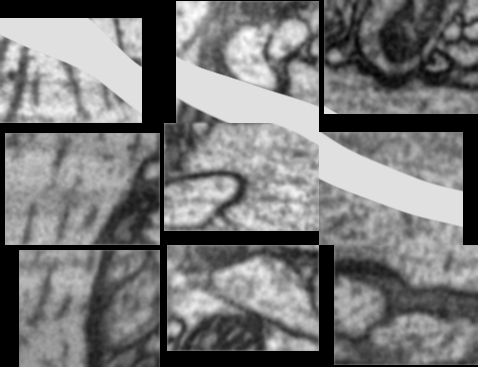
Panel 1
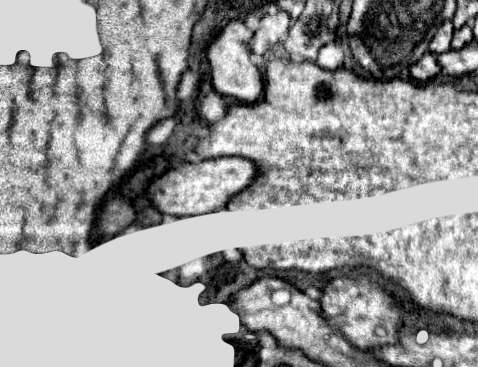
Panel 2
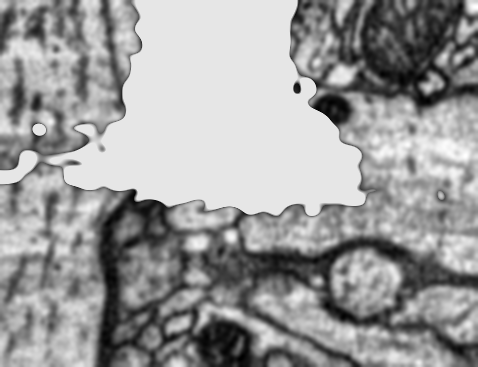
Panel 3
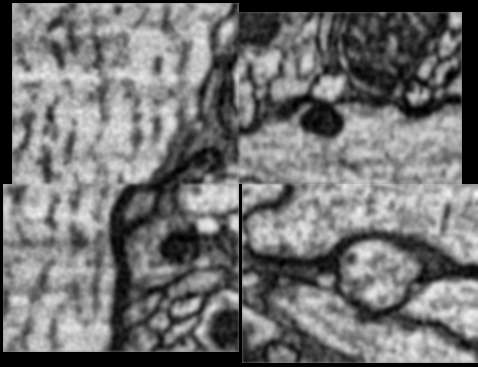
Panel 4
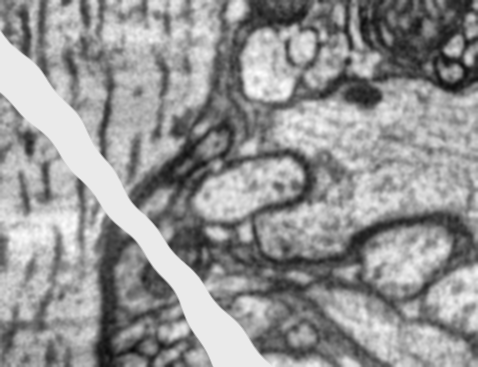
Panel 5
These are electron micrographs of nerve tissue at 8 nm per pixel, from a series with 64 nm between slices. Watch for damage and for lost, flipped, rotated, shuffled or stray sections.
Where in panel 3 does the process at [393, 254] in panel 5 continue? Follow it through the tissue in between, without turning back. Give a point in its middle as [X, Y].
[364, 281]

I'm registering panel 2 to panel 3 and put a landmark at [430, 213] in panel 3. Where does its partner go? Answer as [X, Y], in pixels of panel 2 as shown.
[434, 233]

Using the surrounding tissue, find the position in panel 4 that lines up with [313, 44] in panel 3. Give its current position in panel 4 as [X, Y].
[296, 56]

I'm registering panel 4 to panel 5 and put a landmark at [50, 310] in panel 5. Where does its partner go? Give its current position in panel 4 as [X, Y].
[75, 276]

